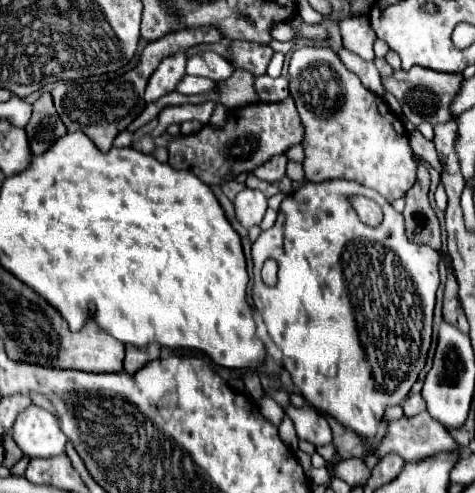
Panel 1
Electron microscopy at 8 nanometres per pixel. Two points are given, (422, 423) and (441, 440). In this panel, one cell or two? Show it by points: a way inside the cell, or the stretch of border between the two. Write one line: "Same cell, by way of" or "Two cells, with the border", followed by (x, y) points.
Same cell, by way of (434, 429)

